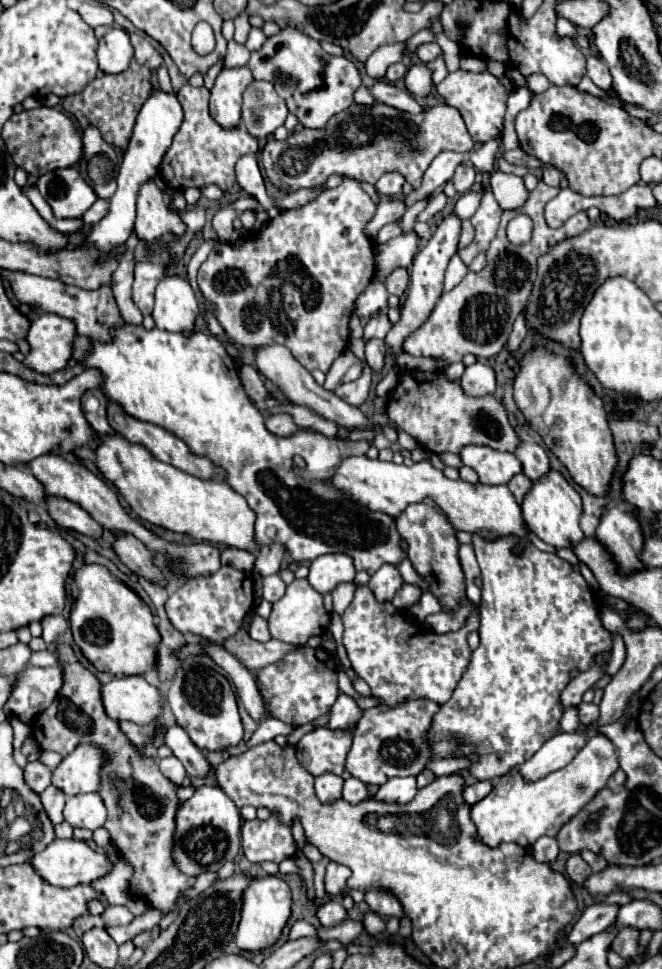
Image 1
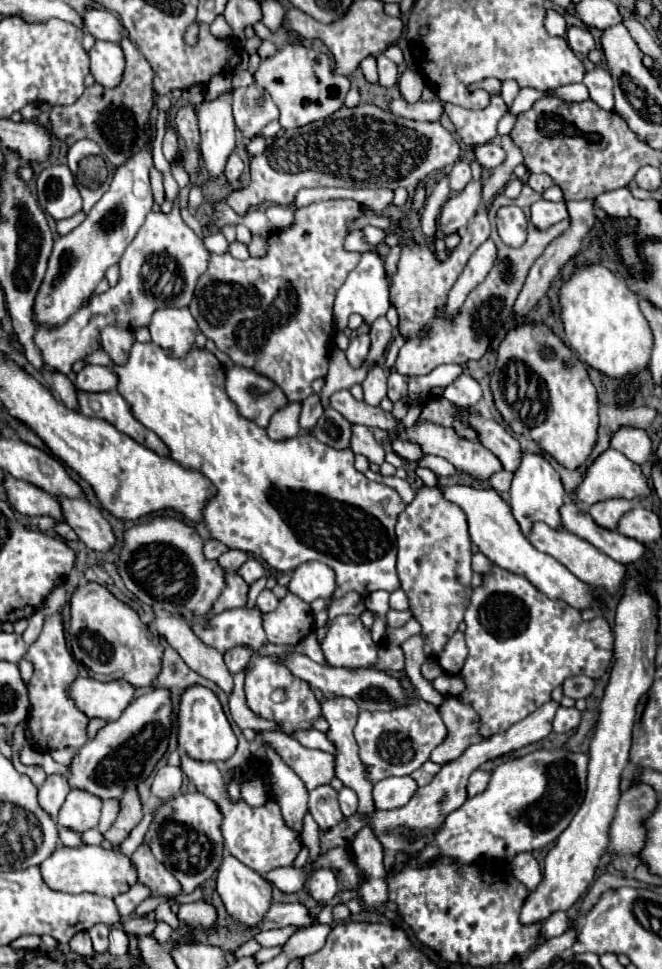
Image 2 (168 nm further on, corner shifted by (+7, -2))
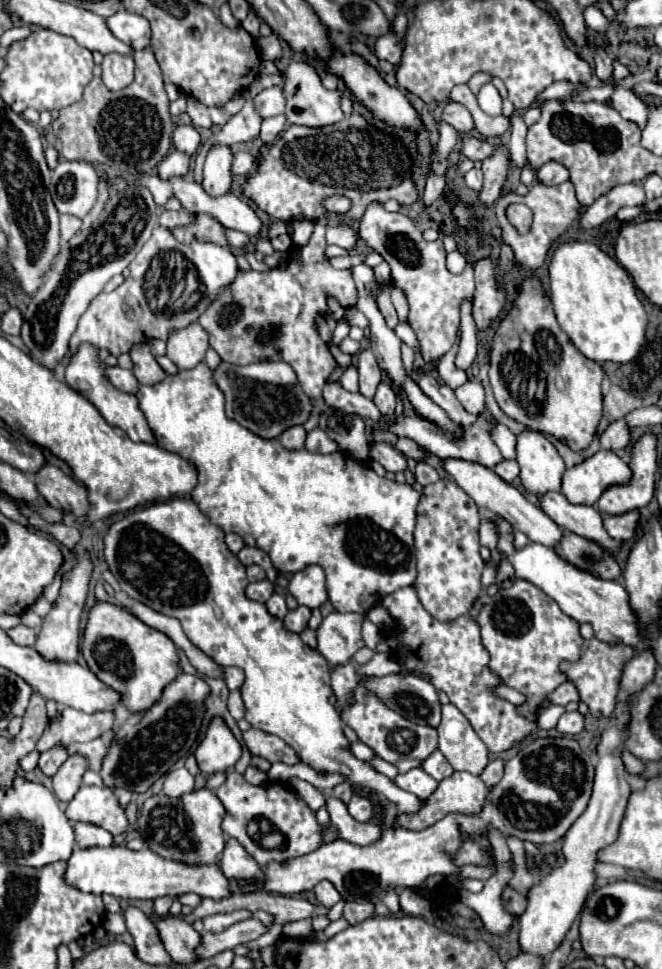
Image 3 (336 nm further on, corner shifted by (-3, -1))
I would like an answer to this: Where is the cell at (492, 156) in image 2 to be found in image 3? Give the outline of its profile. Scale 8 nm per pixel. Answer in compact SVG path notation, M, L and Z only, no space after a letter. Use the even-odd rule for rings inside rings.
M462 137L460 153L472 161L484 161L486 157L490 157L492 151L494 151L494 145L490 145L488 141L480 141L476 137Z

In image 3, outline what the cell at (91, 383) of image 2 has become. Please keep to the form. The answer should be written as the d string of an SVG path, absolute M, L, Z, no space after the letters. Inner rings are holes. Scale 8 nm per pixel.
M108 367L106 369L106 377L112 381L114 387L118 387L120 391L124 393L130 393L130 395L136 395L138 393L138 379L134 377L132 371L128 369L122 369L122 367Z

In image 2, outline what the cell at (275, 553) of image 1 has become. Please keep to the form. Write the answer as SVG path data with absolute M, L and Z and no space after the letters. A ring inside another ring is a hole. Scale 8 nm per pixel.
M250 556L250 558L244 562L244 566L240 566L238 574L240 574L248 584L252 584L254 580L266 576L266 568L264 568L264 564L262 564L260 560L256 560L256 558Z

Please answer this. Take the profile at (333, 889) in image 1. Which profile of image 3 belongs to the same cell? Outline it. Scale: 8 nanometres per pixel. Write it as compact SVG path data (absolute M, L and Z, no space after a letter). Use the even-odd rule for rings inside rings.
M320 881L316 887L314 887L314 893L316 893L316 899L318 903L322 903L324 907L332 907L334 903L340 901L340 893L334 889L334 885L330 885L330 881Z

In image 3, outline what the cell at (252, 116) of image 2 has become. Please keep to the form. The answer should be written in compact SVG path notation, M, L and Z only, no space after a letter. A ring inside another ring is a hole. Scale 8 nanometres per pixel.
M270 87L270 89L264 89L256 99L256 109L258 113L266 119L266 117L274 117L274 115L280 115L284 113L284 95L282 95L282 87Z

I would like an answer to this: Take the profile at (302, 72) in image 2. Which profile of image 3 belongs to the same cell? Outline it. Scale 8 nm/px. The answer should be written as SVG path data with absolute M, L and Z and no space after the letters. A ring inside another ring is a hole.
M294 61L284 73L284 97L286 97L286 117L288 123L304 127L326 127L338 123L344 113L340 109L340 91L328 91L322 87L322 81L316 69L306 61Z

